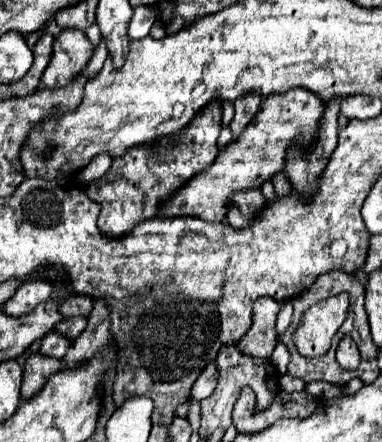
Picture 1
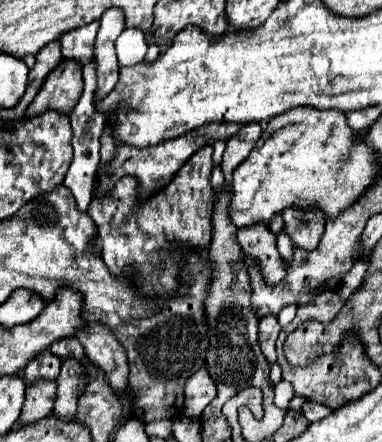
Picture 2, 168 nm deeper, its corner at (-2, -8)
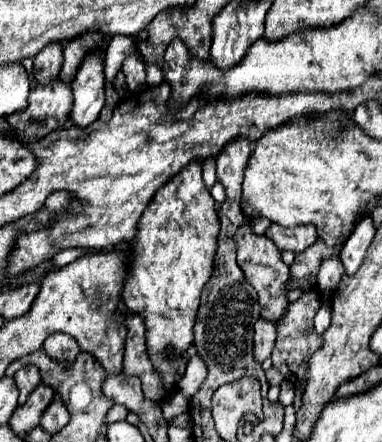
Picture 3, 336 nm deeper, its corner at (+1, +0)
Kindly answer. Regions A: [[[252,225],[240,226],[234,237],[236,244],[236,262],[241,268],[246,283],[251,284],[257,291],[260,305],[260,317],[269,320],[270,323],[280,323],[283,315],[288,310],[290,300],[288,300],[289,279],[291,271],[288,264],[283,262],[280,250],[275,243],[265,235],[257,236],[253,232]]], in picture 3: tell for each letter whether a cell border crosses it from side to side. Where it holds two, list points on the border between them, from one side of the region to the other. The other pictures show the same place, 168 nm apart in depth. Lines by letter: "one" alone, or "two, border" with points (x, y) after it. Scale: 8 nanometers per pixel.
A: one

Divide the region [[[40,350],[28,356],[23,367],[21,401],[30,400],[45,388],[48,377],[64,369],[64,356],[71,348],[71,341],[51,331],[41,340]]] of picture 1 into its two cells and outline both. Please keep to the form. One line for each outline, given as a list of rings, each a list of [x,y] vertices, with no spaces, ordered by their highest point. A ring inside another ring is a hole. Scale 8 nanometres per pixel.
[[[55,331],[49,332],[41,342],[38,353],[43,356],[57,358],[61,362],[68,353],[69,348],[71,348],[71,341],[66,336],[62,336],[62,334],[58,334]]]
[[[33,353],[28,356],[23,367],[21,401],[30,400],[45,388],[48,377],[64,369],[61,360]]]

